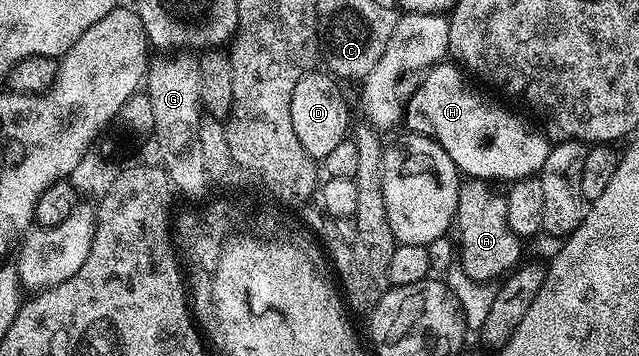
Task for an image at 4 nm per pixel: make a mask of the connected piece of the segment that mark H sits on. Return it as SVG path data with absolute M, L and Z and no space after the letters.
M442 63L433 66L420 78L417 89L409 96L405 105L403 125L409 133L420 133L422 137L430 137L455 163L455 167L466 178L487 181L490 183L512 183L540 174L543 163L547 163L547 155L551 142L540 128L528 125L521 117L516 117L509 109L488 101L481 93L476 93L468 85L466 74L456 64Z

